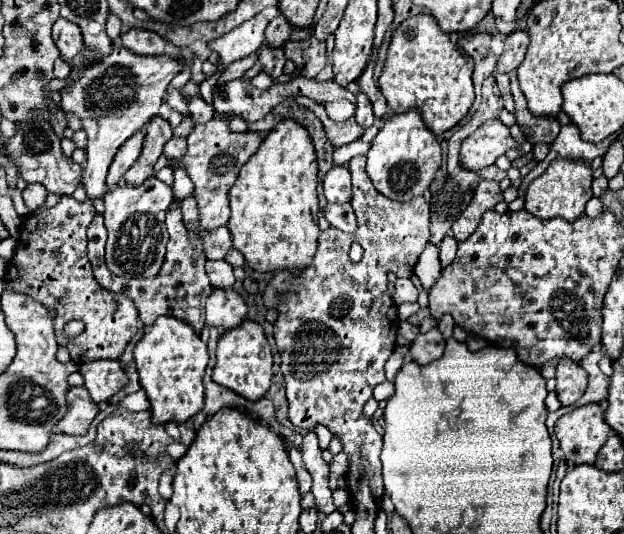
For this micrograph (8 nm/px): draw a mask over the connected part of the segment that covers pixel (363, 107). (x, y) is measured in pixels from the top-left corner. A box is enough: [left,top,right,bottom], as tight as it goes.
[355,93,373,129]

